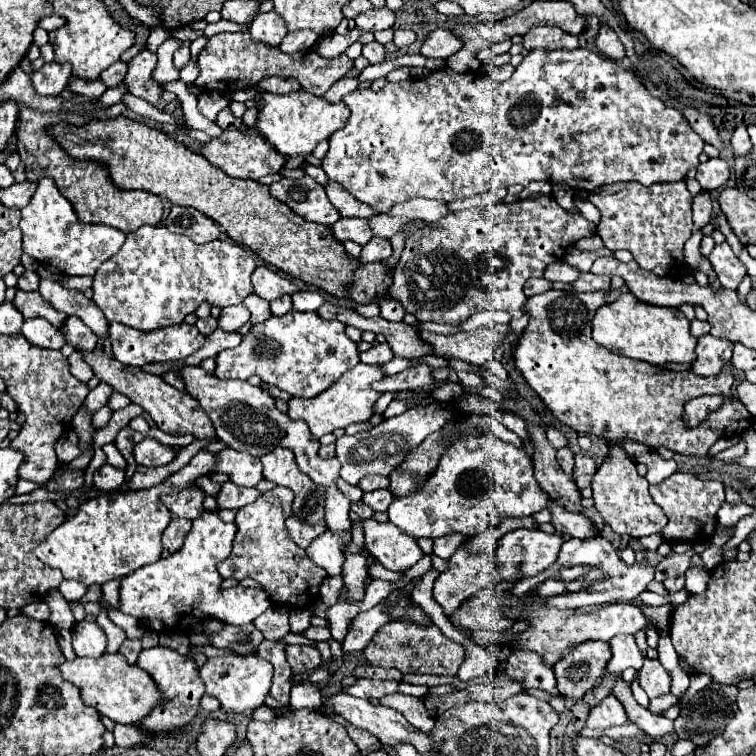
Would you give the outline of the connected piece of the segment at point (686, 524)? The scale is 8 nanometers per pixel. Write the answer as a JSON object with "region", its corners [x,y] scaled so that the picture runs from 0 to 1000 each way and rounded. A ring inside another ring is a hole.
{"region":[[[889,627],[878,638],[860,643],[860,656],[884,680],[884,693],[876,701],[881,714],[910,714],[913,720],[937,720],[942,714],[942,706],[950,696],[947,677],[950,677],[952,667],[958,664],[958,643],[952,638],[929,638],[929,635],[923,635],[921,630],[913,630],[913,627]]]}

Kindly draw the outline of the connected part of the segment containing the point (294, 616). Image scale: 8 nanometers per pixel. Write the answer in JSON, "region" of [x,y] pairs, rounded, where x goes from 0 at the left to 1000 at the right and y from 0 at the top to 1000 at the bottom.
{"region":[[[385,806],[382,808],[382,825],[385,836],[399,839],[409,828],[413,812],[407,806]]]}

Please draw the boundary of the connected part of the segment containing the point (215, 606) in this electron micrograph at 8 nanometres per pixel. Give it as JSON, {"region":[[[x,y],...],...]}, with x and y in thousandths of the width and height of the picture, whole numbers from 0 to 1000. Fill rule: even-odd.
{"region":[[[270,677],[254,688],[254,701],[235,730],[188,749],[159,767],[157,807],[183,817],[188,825],[196,825],[196,831],[204,836],[220,836],[235,831],[238,825],[254,828],[272,820],[275,815],[299,825],[336,823],[347,810],[352,810],[352,804],[360,802],[349,780],[320,775],[291,780],[294,765],[286,757],[286,746],[304,735],[310,706],[310,693],[294,690],[286,677]]]}

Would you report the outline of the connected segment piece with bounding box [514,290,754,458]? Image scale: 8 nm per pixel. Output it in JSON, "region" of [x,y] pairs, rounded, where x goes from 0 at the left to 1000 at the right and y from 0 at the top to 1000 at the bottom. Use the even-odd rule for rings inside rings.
{"region":[[[725,384],[698,394],[693,407],[701,415],[701,429],[680,463],[683,487],[743,561],[767,574],[799,579],[807,590],[823,590],[825,582],[839,582],[860,593],[881,590],[889,598],[923,606],[937,603],[937,595],[952,579],[979,579],[995,563],[997,550],[968,519],[974,508],[968,492],[952,492],[937,500],[915,492],[889,492],[878,484],[815,471],[788,455],[783,447],[783,423],[788,410],[802,402],[802,389]],[[929,521],[950,521],[960,529],[931,558],[910,566],[902,558],[905,534]]]}

